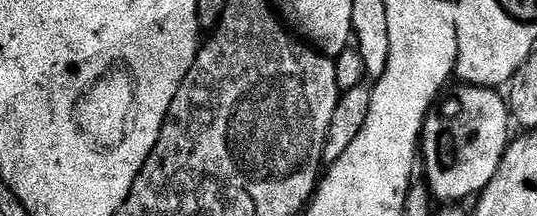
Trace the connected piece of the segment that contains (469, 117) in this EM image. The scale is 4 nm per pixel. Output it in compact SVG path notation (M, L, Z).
M466 84L456 85L455 94L444 93L435 102L427 113L424 120L423 133L421 135L421 157L427 165L426 185L430 193L436 199L449 198L445 200L463 200L459 198L471 198L482 194L487 187L487 181L491 179L492 167L501 164L503 154L509 145L507 129L512 129L513 119L509 113L506 101L498 98L496 91L491 88L479 88Z

